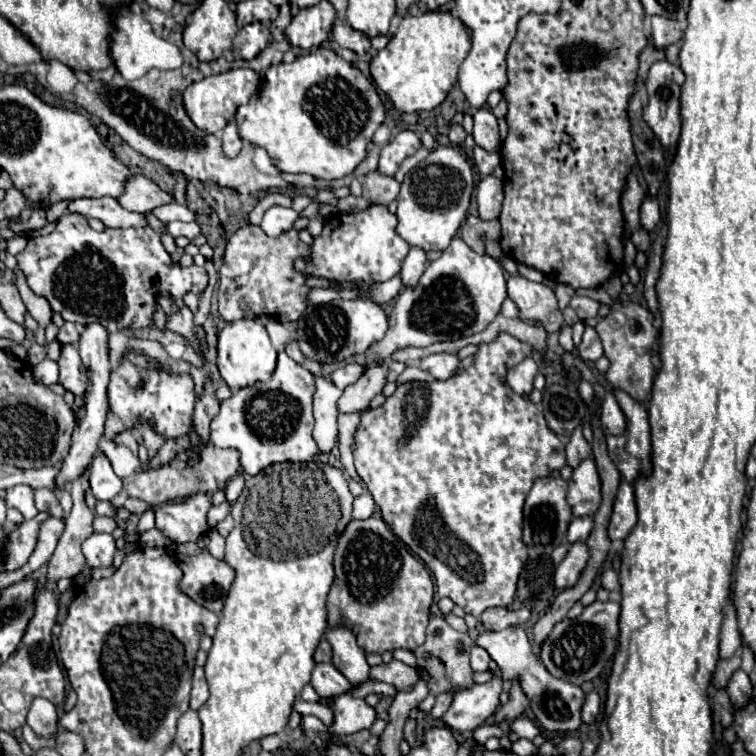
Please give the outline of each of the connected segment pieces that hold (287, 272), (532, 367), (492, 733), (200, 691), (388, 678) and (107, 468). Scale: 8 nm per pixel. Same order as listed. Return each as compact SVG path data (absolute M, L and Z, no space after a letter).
M249 224L239 228L227 242L225 262L219 270L219 314L223 320L257 320L263 316L277 322L299 320L307 306L305 294L309 288L303 284L305 276L293 270L293 262L297 256L307 254L309 246L297 238L297 230L287 230L271 238L259 226Z
M525 358L521 364L507 370L507 384L521 396L527 396L533 390L533 378L537 376L537 362Z
M483 725L474 730L473 738L477 743L484 745L489 738L491 737L501 738L502 735L503 732L498 726Z
M195 668L195 674L193 674L193 690L191 690L191 708L193 710L199 710L209 698L209 690L207 690L207 680L205 680L205 674L203 674L203 668Z
M393 658L389 664L373 666L371 668L371 678L387 682L387 684L393 684L397 690L409 692L409 690L413 690L415 682L419 680L419 670Z
M97 454L89 468L91 492L97 500L111 500L121 490L121 478L113 472L109 460L103 454Z

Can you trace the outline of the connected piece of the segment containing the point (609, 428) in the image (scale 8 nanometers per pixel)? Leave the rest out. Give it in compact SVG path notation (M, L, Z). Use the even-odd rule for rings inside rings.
M607 392L605 398L603 398L603 404L601 404L601 424L603 424L607 434L617 436L617 434L625 432L625 426L627 426L625 414L623 414L623 410L621 410L621 406L619 406L619 402L617 402L613 392Z

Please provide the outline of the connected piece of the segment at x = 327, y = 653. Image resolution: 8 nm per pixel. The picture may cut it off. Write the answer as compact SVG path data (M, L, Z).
M323 638L315 650L315 662L331 662L331 644L327 642L327 638Z

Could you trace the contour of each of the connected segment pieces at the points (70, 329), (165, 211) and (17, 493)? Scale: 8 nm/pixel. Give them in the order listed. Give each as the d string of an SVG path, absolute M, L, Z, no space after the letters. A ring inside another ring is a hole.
M65 322L61 328L59 328L59 334L57 334L57 342L59 344L77 344L79 342L79 330L75 324L71 322Z
M165 204L163 208L155 208L153 212L161 222L171 222L171 220L181 220L181 222L193 222L195 212L191 212L187 206L181 204Z
M27 486L7 488L5 502L7 502L9 508L17 508L25 516L25 520L35 518L35 514L37 514L37 508L35 508L35 502L33 502L33 490L27 488Z

